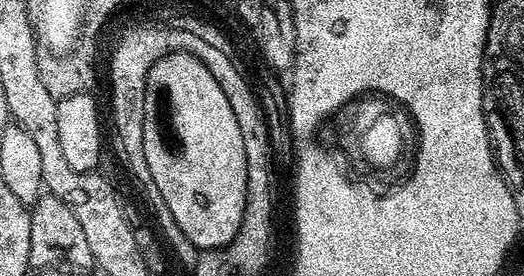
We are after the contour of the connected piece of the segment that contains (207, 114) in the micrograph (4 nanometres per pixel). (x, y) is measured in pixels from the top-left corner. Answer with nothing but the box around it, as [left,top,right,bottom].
[143,49,247,251]

